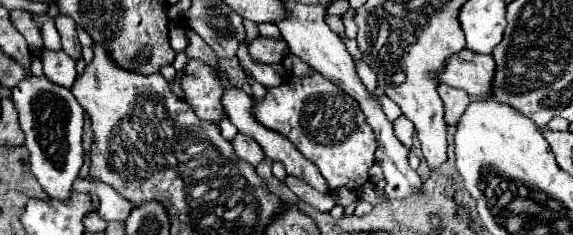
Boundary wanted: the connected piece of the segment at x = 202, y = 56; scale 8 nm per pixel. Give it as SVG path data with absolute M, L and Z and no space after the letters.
M187 28L187 36L189 36L189 46L187 46L187 54L195 60L201 60L201 62L207 62L209 66L215 66L217 58L215 58L215 52L211 50L211 46L207 46L193 30Z

